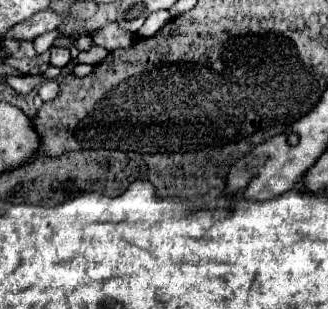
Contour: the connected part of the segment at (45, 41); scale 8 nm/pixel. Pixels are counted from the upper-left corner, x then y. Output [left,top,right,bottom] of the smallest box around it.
[33,30,61,54]

